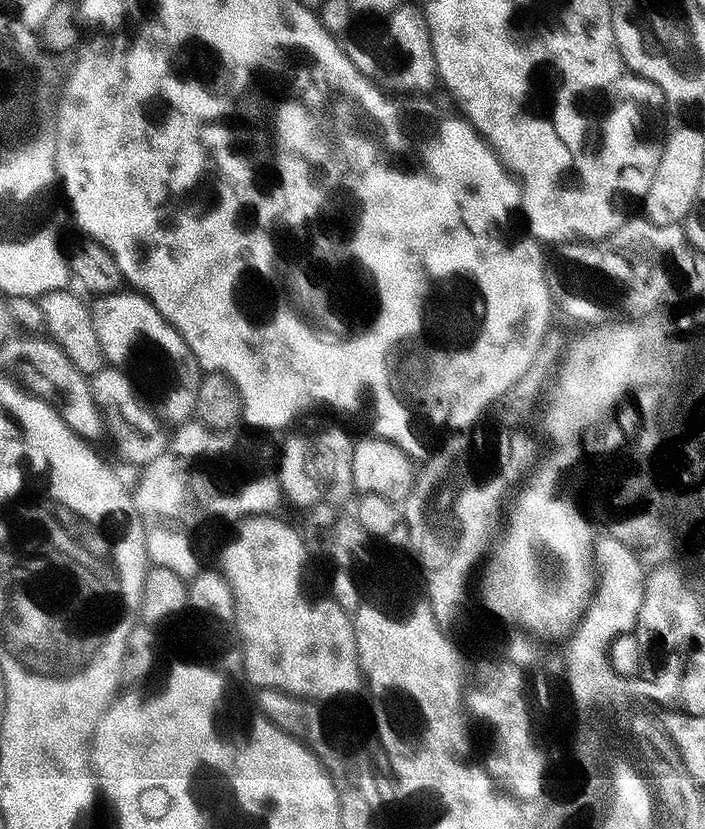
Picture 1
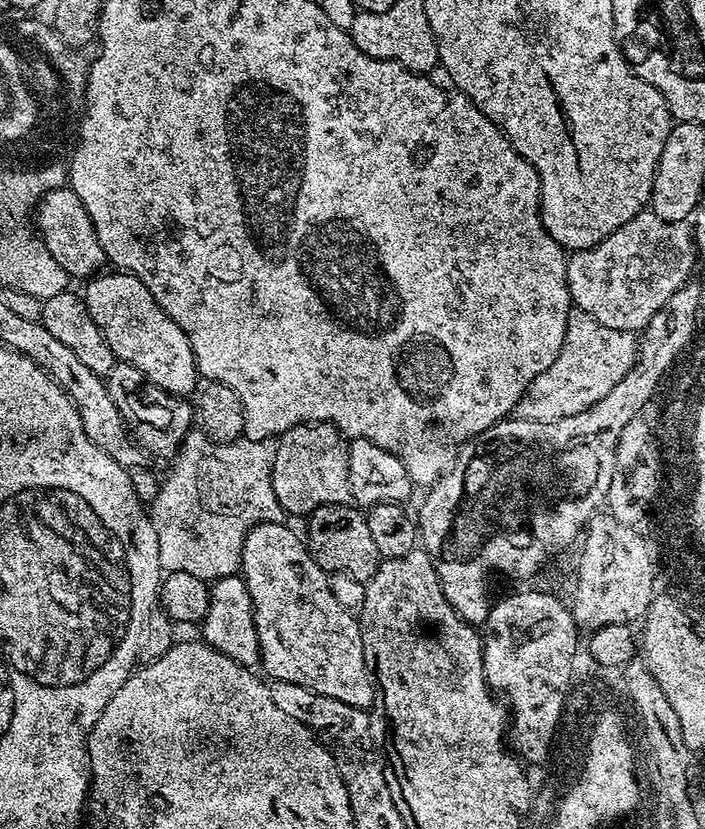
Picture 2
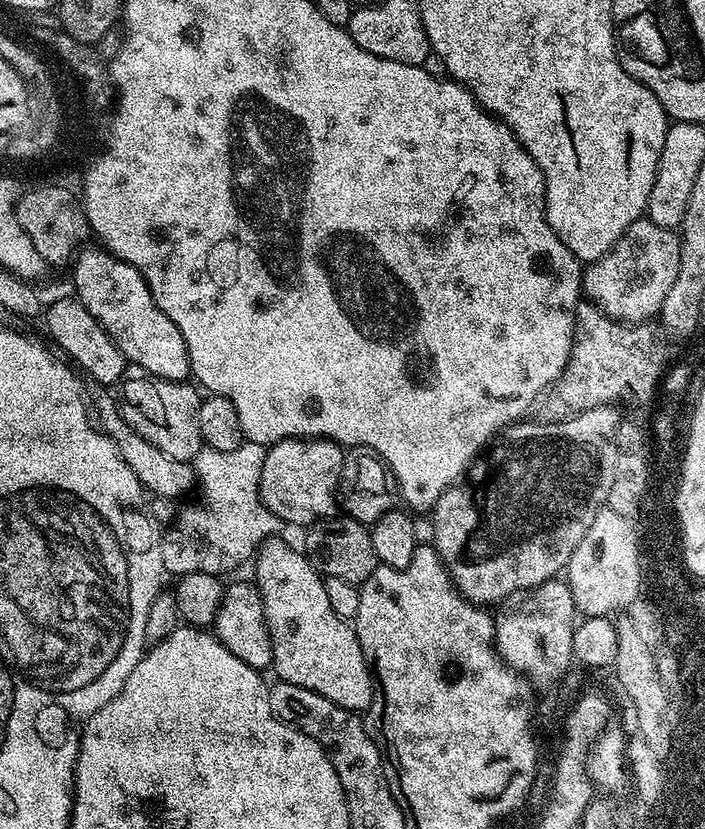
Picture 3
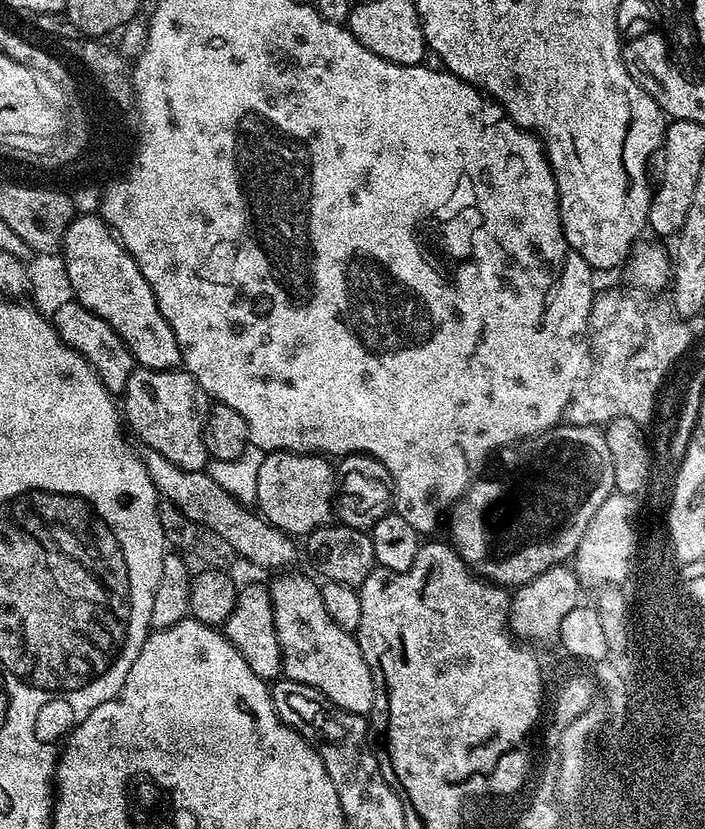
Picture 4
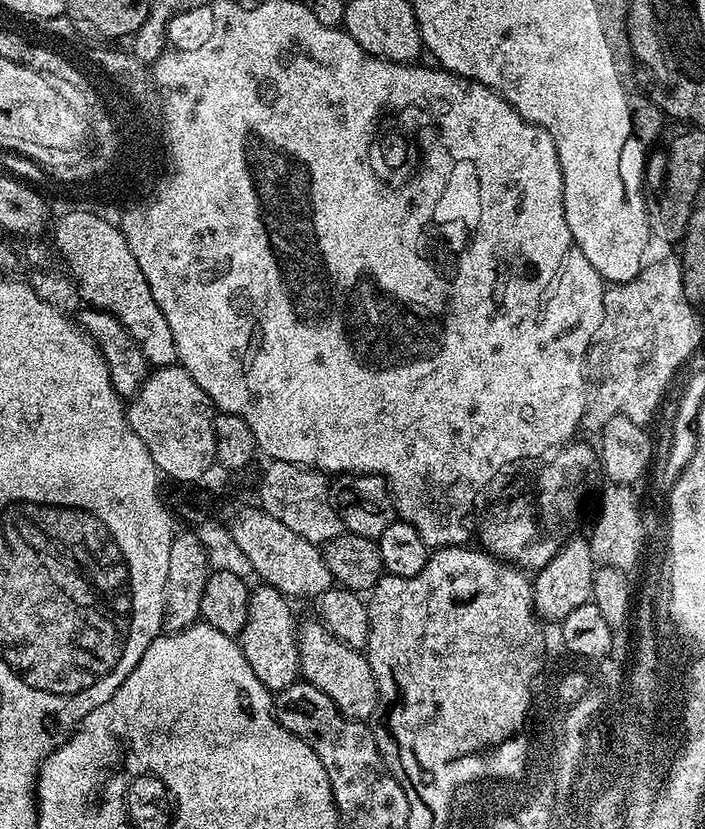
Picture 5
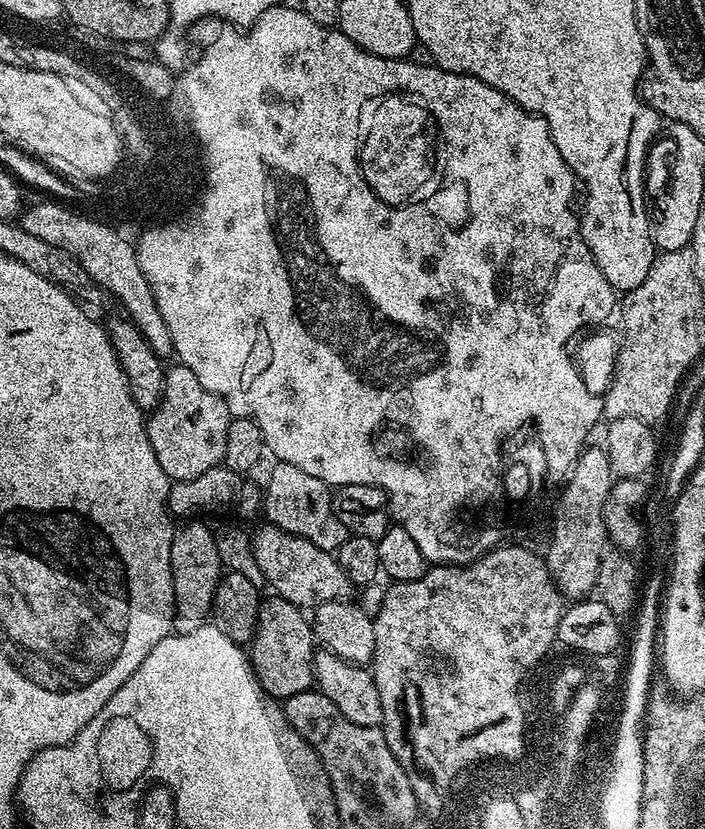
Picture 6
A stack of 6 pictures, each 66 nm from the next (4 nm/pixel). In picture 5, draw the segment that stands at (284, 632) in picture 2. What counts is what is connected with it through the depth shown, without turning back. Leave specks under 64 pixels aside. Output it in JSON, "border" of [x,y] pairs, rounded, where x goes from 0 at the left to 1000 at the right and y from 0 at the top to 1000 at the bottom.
{"border":[[[427,752],[423,758],[426,815],[435,824],[444,825],[450,835],[470,842],[479,856],[485,856],[502,869],[525,870],[533,854],[535,832],[521,790],[474,770],[474,765],[467,762],[458,752],[447,752]]]}

